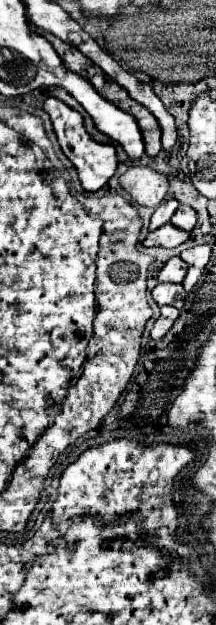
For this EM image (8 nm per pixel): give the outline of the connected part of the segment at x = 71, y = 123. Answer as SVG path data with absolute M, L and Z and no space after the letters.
M47 98L47 100L45 100L45 112L47 112L51 118L63 154L75 164L83 188L85 188L87 192L97 192L99 188L103 188L103 186L109 182L109 178L115 174L117 164L119 164L115 148L109 146L109 144L99 144L99 142L95 142L95 140L87 134L87 130L85 130L85 126L83 126L83 116L81 116L77 110L73 110L73 108L69 108L67 104L63 104L61 100L57 100L57 98Z

